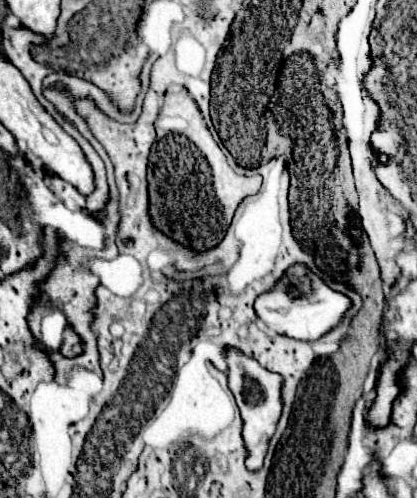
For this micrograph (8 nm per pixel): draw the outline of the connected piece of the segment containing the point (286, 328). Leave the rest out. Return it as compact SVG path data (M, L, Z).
M296 265L294 269L286 271L286 275L282 277L282 283L278 283L274 291L268 291L266 295L260 295L256 299L258 317L274 333L300 339L300 341L314 341L322 337L326 331L338 325L338 321L342 319L348 307L350 307L350 299L346 295L332 291L328 285L322 283L322 279L308 275L308 271L302 265Z

